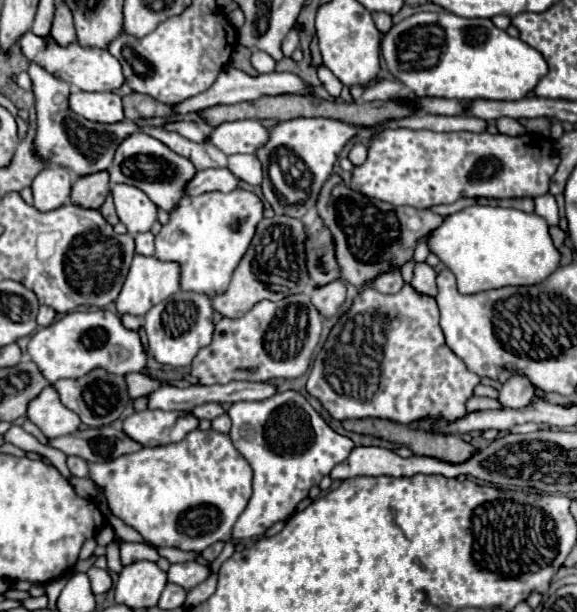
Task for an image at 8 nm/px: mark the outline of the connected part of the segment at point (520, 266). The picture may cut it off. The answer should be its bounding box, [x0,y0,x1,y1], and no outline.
[429,205,561,295]

